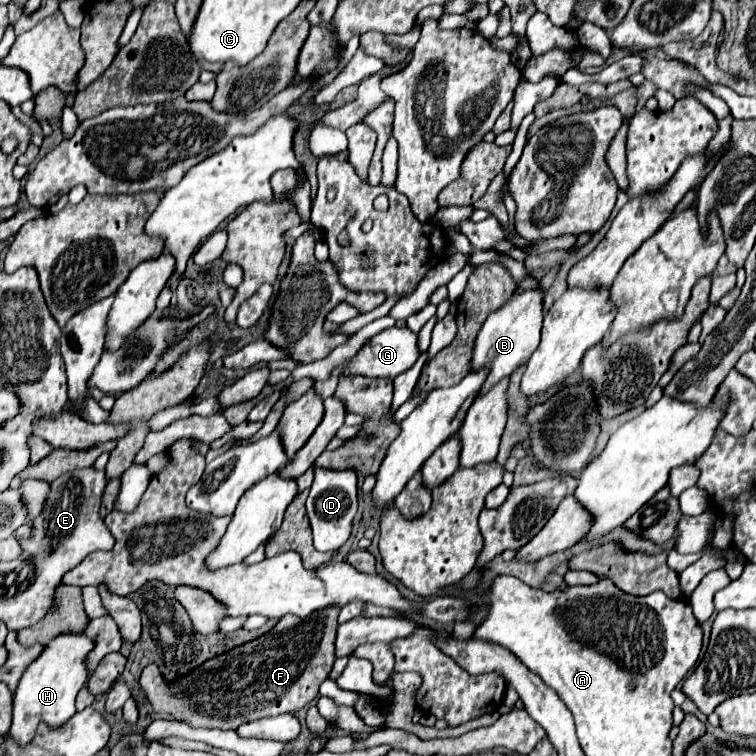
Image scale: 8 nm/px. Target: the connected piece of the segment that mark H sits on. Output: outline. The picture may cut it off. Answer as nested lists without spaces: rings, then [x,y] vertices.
[[[61,632],[51,642],[47,642],[39,658],[29,664],[17,684],[13,700],[13,724],[9,734],[17,744],[27,744],[35,736],[39,722],[45,722],[49,728],[59,728],[75,714],[75,696],[87,682],[85,658],[93,646],[95,640],[85,636],[83,632]]]

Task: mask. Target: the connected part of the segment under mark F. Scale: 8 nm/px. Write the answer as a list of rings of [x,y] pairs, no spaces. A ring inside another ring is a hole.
[[[323,608],[311,616],[299,618],[287,614],[281,622],[265,636],[247,642],[245,646],[233,648],[227,654],[207,660],[201,668],[193,670],[189,676],[181,678],[177,684],[167,686],[155,664],[147,666],[141,674],[141,688],[147,694],[151,706],[157,712],[167,712],[175,718],[185,720],[195,728],[219,728],[219,730],[237,730],[245,722],[253,722],[267,716],[279,716],[283,712],[295,712],[315,702],[319,696],[321,682],[329,676],[335,662],[335,634],[337,634],[337,616],[341,608]]]

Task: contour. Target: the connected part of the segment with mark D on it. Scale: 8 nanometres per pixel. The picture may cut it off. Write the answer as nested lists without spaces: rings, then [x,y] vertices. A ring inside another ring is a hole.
[[[317,468],[315,470],[315,480],[307,498],[307,516],[311,520],[313,528],[313,546],[319,552],[335,552],[339,550],[347,538],[351,536],[353,530],[353,518],[357,514],[357,472],[355,470],[325,470]]]

